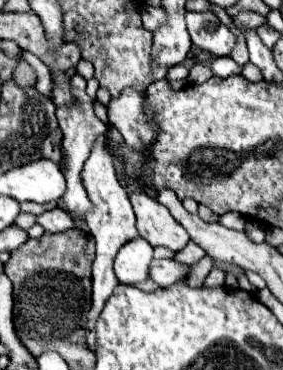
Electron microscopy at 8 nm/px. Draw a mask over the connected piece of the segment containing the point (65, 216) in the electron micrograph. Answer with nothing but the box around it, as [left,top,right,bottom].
[36,207,74,233]

